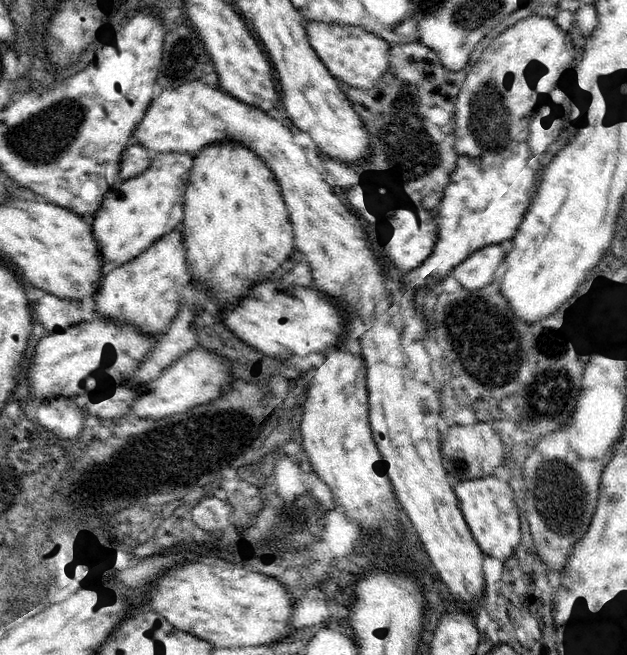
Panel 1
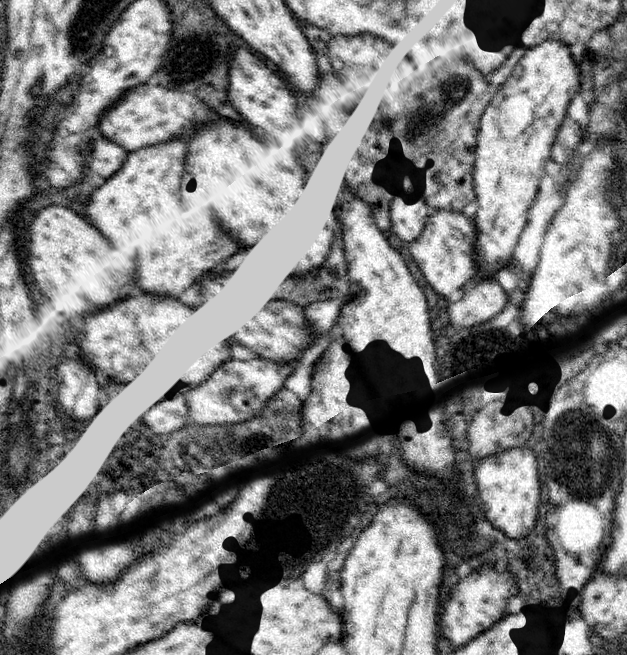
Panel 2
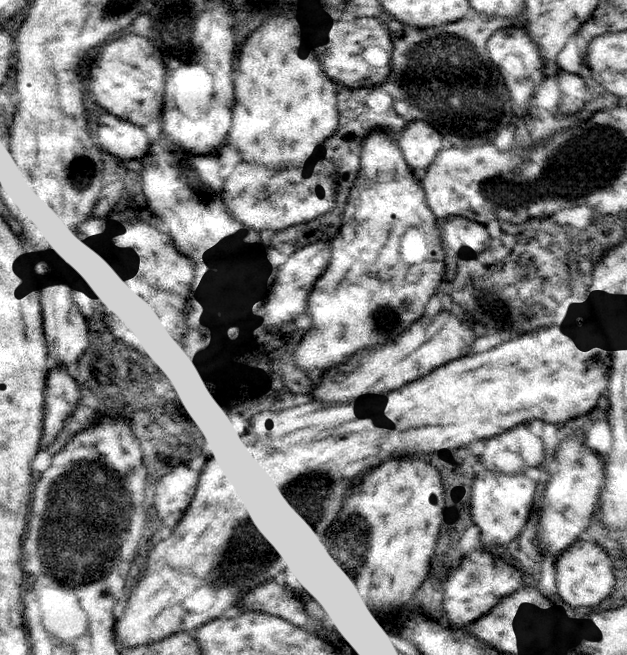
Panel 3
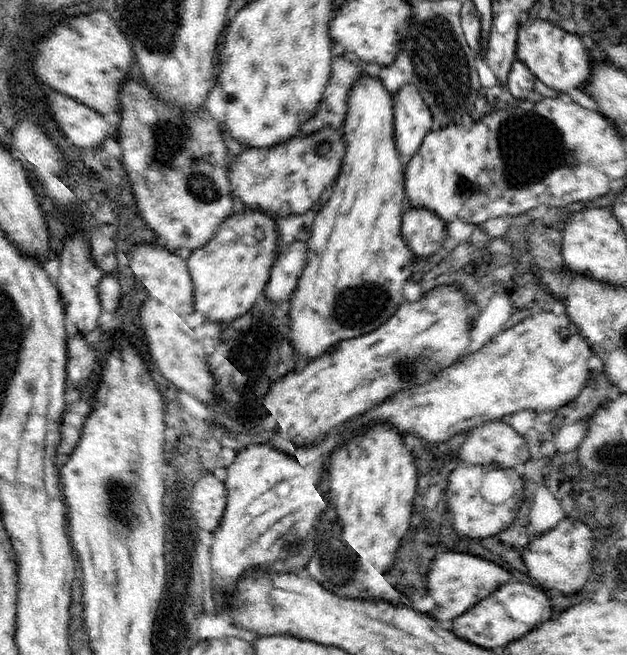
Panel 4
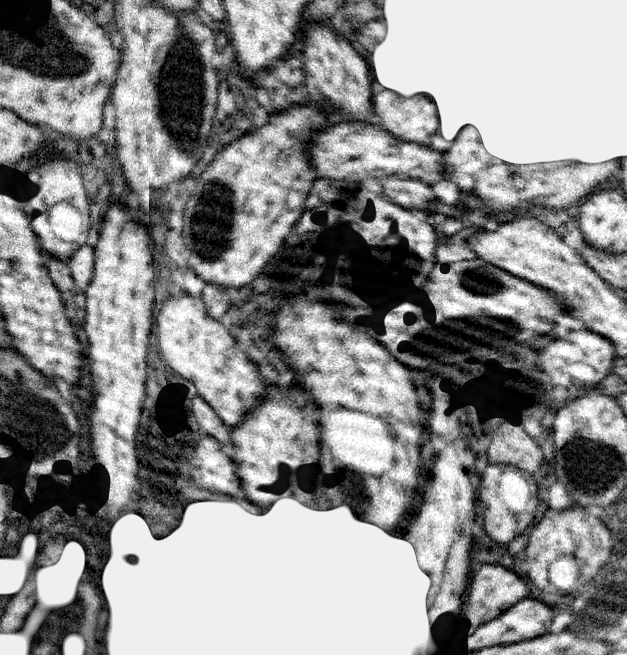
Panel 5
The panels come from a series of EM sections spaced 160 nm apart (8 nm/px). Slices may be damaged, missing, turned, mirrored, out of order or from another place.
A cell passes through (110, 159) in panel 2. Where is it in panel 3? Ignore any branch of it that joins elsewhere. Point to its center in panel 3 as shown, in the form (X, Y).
(123, 139)

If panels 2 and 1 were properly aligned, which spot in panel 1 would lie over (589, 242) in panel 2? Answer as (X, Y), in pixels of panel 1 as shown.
(589, 197)

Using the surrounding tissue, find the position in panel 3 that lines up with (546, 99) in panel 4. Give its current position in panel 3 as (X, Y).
(592, 100)

